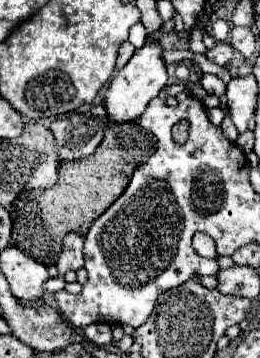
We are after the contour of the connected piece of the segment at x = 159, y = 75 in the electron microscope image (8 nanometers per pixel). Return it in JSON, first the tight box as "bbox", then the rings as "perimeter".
{"bbox":[103,42,167,124],"perimeter":[[[147,42],[141,50],[137,50],[133,54],[133,58],[111,80],[111,86],[107,88],[107,94],[103,100],[103,106],[107,110],[107,118],[111,122],[125,124],[125,122],[139,120],[141,114],[145,112],[149,100],[153,100],[161,92],[161,88],[165,88],[167,70],[165,70],[165,64],[161,60],[161,52],[163,52],[163,48],[159,46],[159,42]]]}

